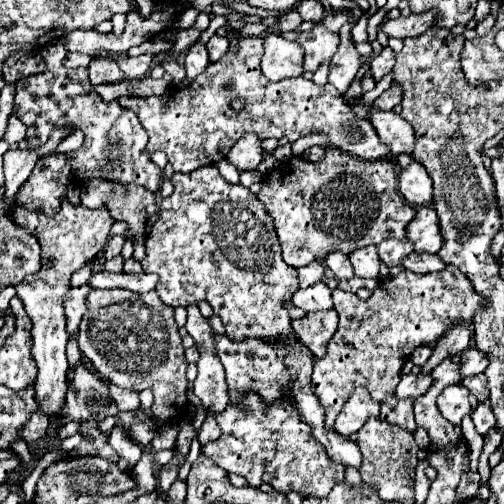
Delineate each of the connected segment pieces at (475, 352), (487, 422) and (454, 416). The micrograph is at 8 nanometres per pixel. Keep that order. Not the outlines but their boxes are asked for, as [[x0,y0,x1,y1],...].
[[460,346,488,378],[472,400,496,434],[438,384,472,424]]

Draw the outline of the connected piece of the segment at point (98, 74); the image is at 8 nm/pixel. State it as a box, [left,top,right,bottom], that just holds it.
[90,58,124,86]

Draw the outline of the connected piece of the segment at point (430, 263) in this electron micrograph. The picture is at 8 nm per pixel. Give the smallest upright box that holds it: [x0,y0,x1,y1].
[402,252,446,274]

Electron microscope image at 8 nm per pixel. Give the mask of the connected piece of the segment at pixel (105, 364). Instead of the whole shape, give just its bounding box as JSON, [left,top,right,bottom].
[78,290,188,430]

